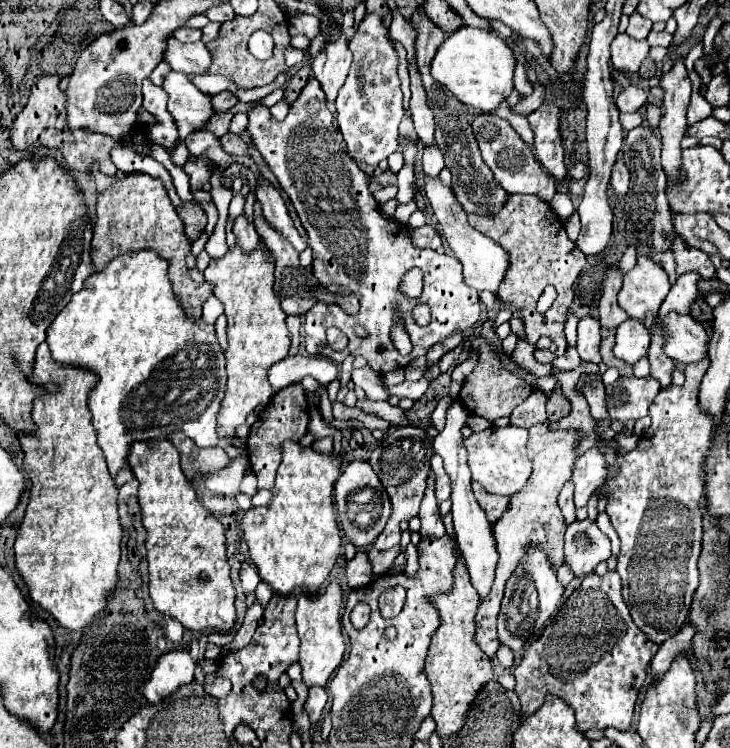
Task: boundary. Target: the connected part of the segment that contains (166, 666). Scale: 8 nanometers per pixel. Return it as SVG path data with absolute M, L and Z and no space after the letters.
M173 649L159 663L155 663L155 671L151 671L149 681L145 683L145 697L149 703L157 703L169 697L179 685L193 681L195 661L191 659L187 649Z

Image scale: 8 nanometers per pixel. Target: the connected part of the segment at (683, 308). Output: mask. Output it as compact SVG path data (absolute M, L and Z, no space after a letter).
M685 273L681 279L677 279L677 283L671 287L667 299L663 301L661 309L659 309L659 315L667 315L669 311L679 311L679 313L689 313L693 301L697 299L697 281L701 277L697 273Z

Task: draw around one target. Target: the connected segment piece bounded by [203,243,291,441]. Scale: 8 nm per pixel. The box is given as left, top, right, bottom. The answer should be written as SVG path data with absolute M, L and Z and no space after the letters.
M259 243L255 251L245 253L241 247L233 245L221 259L211 259L203 271L205 279L213 283L213 295L223 301L225 315L229 319L227 339L227 393L217 415L217 433L231 441L235 437L235 427L245 423L245 417L259 405L267 405L273 397L273 387L267 381L267 371L273 363L287 357L291 347L291 335L287 331L287 313L273 291L275 257L265 253L265 245Z

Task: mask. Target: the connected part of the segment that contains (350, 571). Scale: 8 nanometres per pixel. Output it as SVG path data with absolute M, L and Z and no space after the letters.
M357 551L355 559L351 559L347 563L347 583L351 589L361 589L365 585L369 585L373 581L373 569L371 569L371 563L369 563L369 557L367 557L367 551Z

